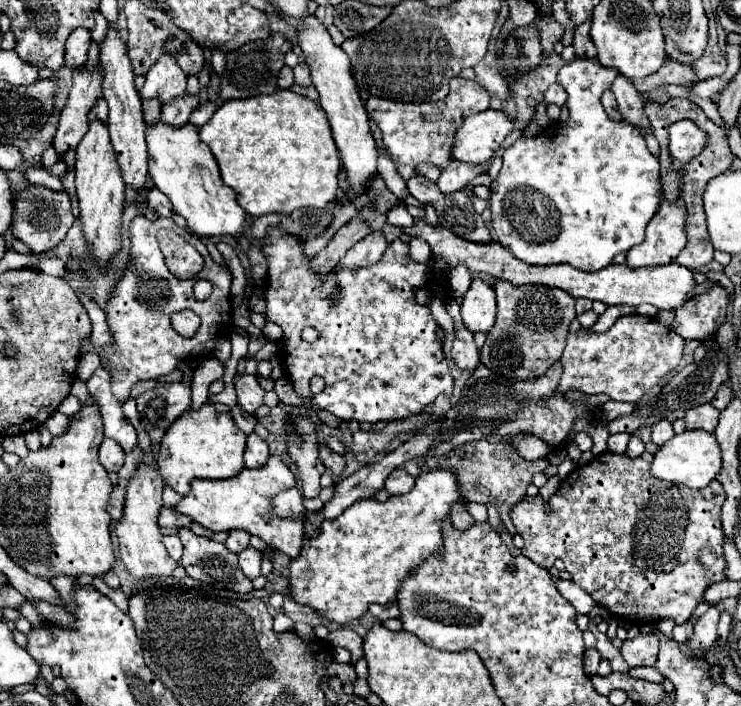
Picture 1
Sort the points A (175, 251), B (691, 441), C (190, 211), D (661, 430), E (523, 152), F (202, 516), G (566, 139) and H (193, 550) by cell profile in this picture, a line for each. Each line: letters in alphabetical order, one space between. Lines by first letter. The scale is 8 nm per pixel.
A
B
C
D
E G
F
H

